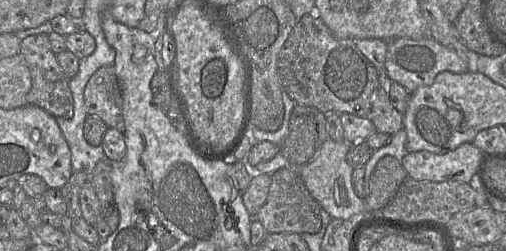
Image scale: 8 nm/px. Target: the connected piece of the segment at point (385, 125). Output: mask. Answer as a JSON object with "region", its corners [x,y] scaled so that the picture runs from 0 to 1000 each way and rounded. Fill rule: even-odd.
{"region":[[[755,323],[755,339],[735,375],[729,470],[743,522],[755,530],[777,538],[798,510],[796,458],[785,442],[771,402],[765,327]]]}

